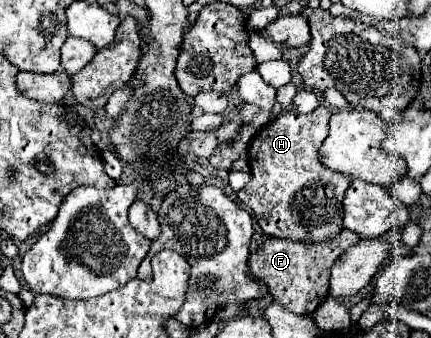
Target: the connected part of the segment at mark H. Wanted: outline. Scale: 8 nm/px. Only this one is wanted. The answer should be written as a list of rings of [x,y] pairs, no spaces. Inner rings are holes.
[[[316,107],[308,115],[284,113],[264,125],[248,149],[250,181],[236,195],[258,219],[266,237],[290,241],[322,243],[342,231],[342,201],[352,177],[326,169],[320,163],[318,149],[328,135],[328,107]]]

